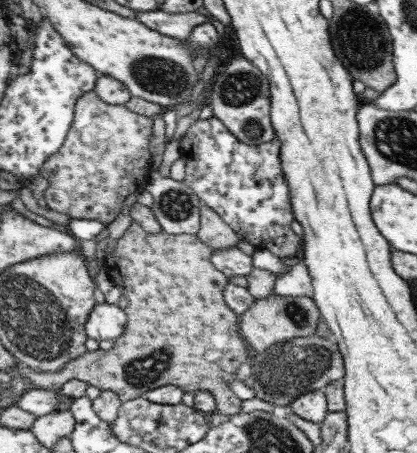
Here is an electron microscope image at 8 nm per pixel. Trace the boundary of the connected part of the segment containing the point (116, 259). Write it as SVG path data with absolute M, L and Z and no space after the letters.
M133 221L129 228L114 244L112 253L104 261L112 269L116 268L122 279L116 281L127 298L125 307L128 314L127 331L123 333L108 351L97 349L69 361L62 369L55 372L37 372L28 365L18 361L19 373L27 375L32 388L60 391L70 380L81 379L90 386L101 390L112 390L120 399L130 401L144 397L145 393L164 387L178 385L188 392L209 391L217 399L217 412L232 417L244 411L240 397L232 393L229 381L234 381L234 373L248 363L253 356L250 345L243 338L240 329L240 315L225 300L227 274L216 269L211 257L216 249L202 241L198 234L172 235L162 230L148 233L138 222Z

